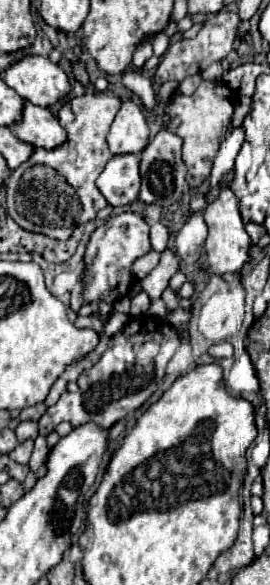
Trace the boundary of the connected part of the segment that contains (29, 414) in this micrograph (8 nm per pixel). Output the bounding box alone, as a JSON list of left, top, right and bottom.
[20,404,46,422]

